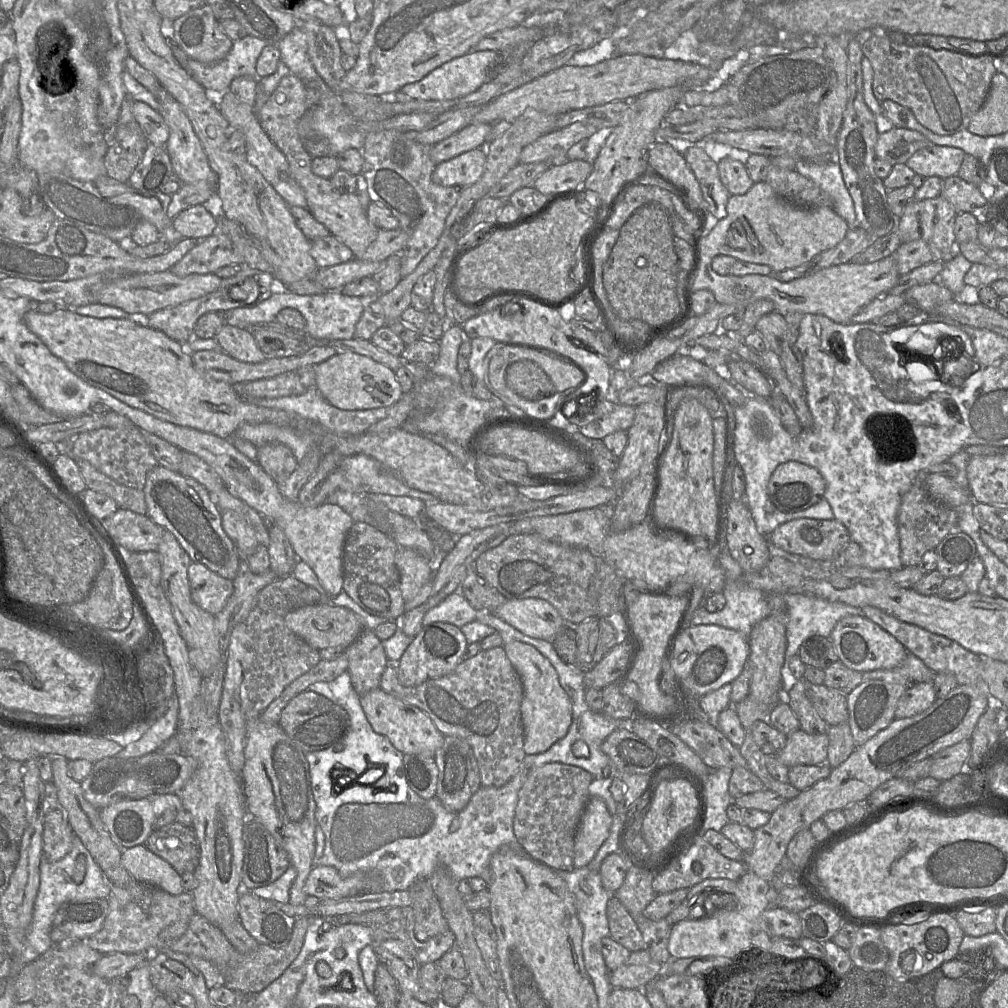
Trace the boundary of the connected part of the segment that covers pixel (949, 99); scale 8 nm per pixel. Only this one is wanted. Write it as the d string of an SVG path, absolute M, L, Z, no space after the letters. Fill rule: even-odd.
M870 31L865 33L865 38L862 39L862 51L864 57L867 58L873 68L873 93L879 100L892 100L913 112L917 121L931 130L932 132L938 135L952 135L959 131L965 130L968 128L968 125L972 117L978 112L978 110L984 104L987 95L990 90L991 81L993 76L998 73L994 67L993 60L994 58L990 56L980 56L980 57L970 57L966 56L960 52L950 51L950 50L935 50L927 46L905 46L897 44L889 38L888 32L885 31Z

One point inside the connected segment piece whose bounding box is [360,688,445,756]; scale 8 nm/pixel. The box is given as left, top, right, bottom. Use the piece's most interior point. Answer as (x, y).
(411, 731)

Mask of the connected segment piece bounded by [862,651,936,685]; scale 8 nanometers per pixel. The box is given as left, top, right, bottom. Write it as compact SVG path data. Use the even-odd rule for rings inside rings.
M907 651L905 660L892 669L882 669L864 672L863 681L880 680L886 683L911 685L922 682L933 682L936 673L924 662Z

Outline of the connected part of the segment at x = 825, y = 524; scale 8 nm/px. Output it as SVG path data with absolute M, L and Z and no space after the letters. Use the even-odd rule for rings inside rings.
M835 518L792 520L765 537L771 545L786 552L816 560L834 560L851 541L846 527Z

